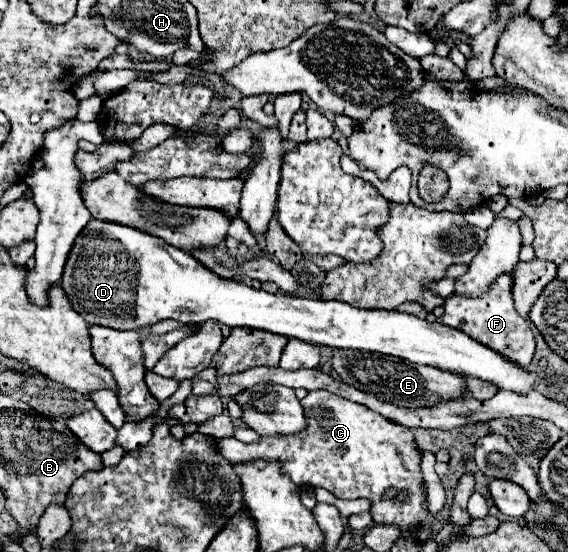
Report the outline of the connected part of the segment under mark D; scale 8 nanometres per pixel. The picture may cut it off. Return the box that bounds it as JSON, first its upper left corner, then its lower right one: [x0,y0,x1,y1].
[61,220,537,392]

